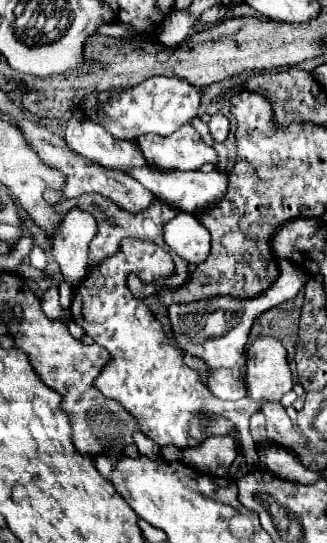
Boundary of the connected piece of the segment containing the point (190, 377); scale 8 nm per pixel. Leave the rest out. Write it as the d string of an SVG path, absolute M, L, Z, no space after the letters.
M105 258L99 266L89 268L85 280L73 292L73 322L77 322L85 334L95 340L95 344L103 346L111 354L103 372L95 378L95 388L131 412L131 416L141 424L141 432L159 446L175 444L177 448L185 448L189 420L197 412L209 412L233 420L237 432L241 432L242 454L249 471L253 472L259 459L249 430L249 418L259 412L263 404L247 398L235 402L215 400L199 374L183 362L181 352L167 342L161 324L155 320L145 302L131 294L127 288L128 274L129 271L121 270L113 258Z

